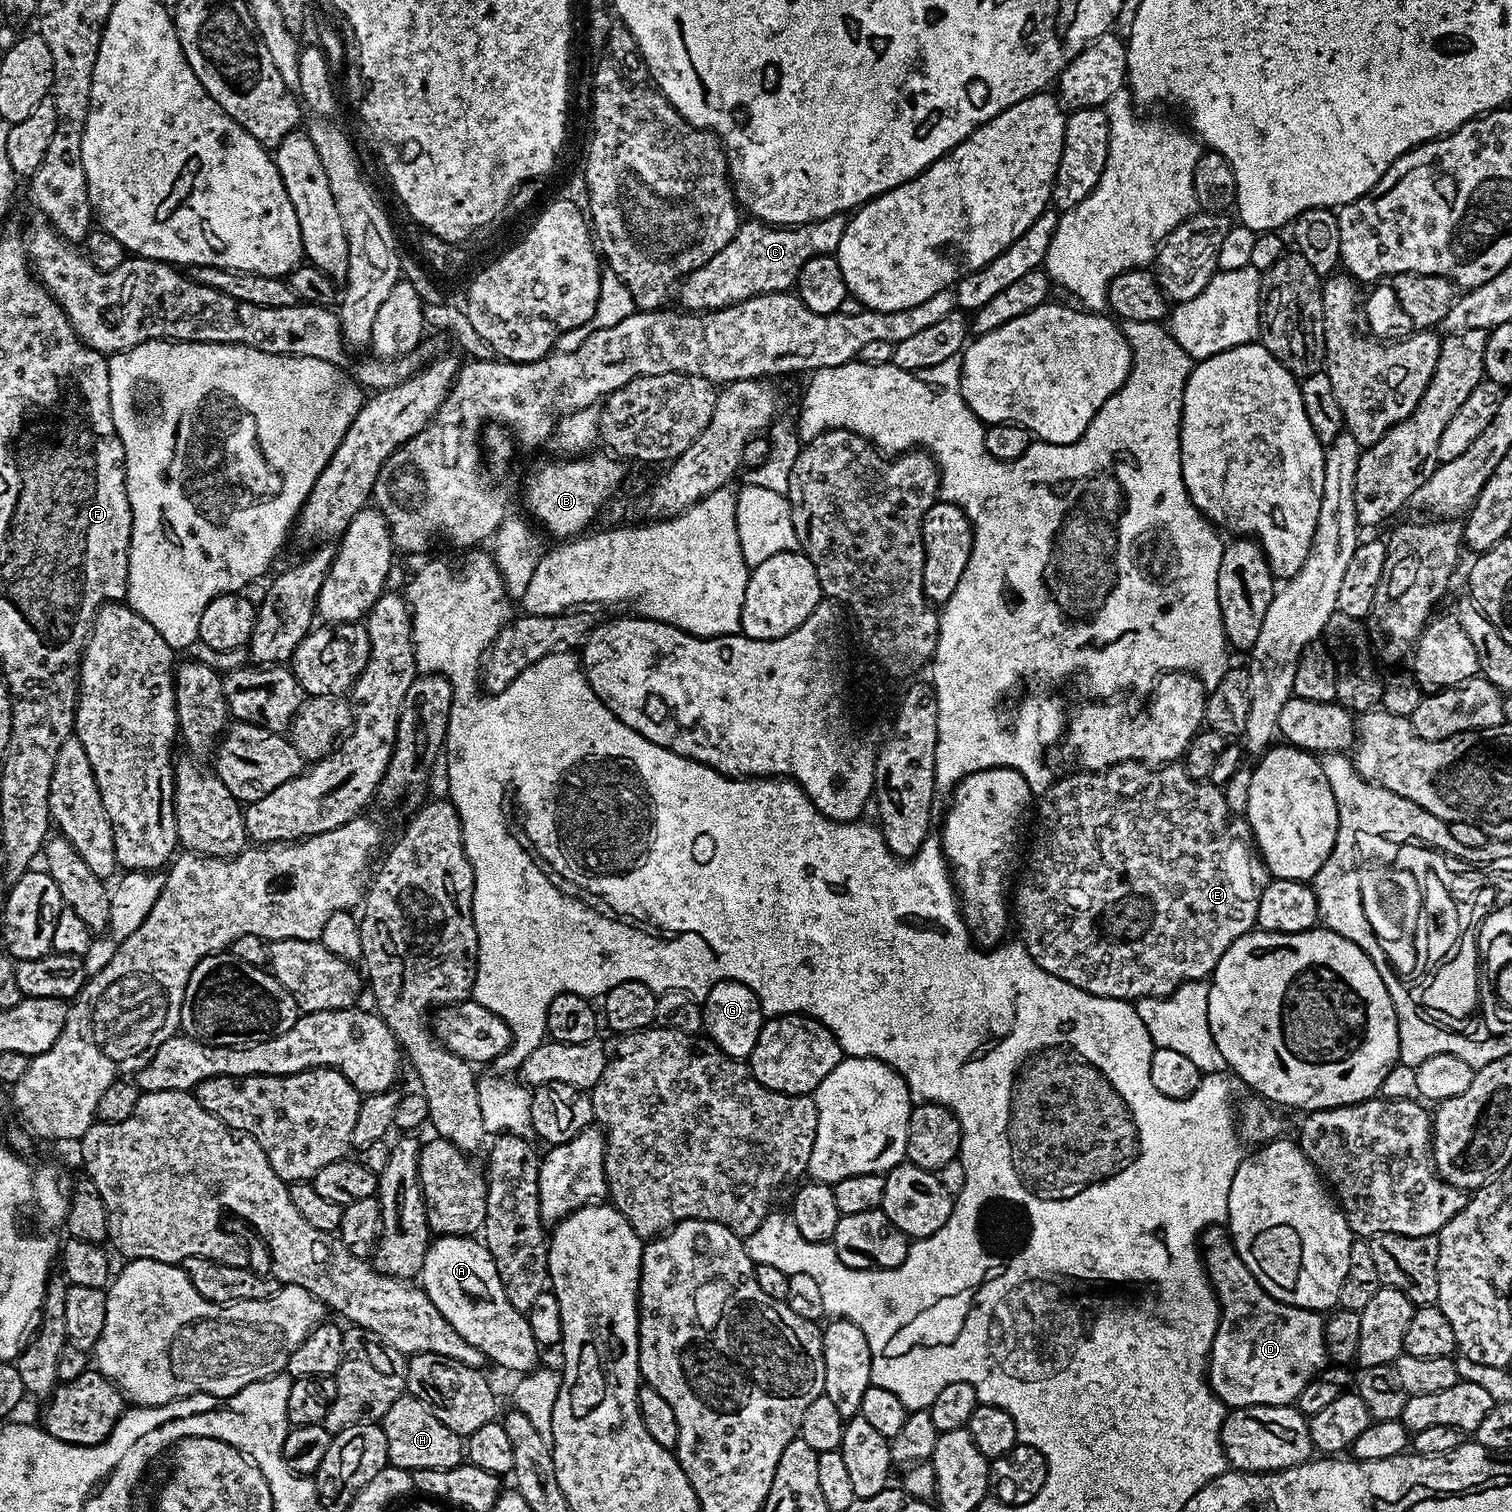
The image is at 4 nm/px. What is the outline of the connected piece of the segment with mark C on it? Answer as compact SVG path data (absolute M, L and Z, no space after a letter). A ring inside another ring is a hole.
M841 214L831 216L830 218L822 218L815 220L809 224L794 224L791 226L773 226L771 224L762 224L759 220L752 218L747 222L741 223L740 229L734 234L734 238L730 238L730 242L726 242L726 246L718 254L714 254L714 258L710 258L710 262L706 262L706 266L702 266L698 270L691 272L690 275L684 277L678 288L678 296L680 292L679 307L685 312L717 312L720 308L728 308L732 304L741 304L743 300L748 300L751 296L765 296L768 292L787 292L795 285L798 274L802 270L802 266L806 266L806 262L815 256L831 256L838 250L838 242L842 242L842 234L846 234L846 226L849 217Z

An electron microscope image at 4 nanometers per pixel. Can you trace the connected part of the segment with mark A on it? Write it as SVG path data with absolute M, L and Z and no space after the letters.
M442 1236L428 1245L428 1253L418 1277L424 1293L438 1306L442 1318L477 1348L485 1358L515 1374L527 1374L537 1367L541 1349L530 1334L528 1317L506 1298L492 1255L479 1239Z

